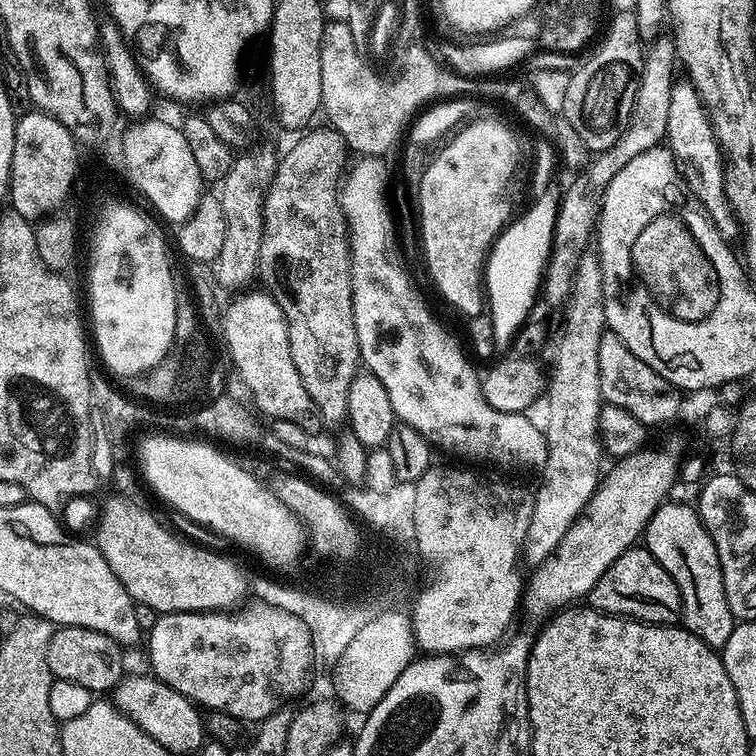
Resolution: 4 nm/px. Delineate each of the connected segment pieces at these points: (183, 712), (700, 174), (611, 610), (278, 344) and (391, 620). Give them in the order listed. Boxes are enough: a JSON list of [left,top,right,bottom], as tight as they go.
[[114,674,206,754],[666,82,734,230],[590,546,684,626],[223,291,322,428],[331,617,417,713]]

